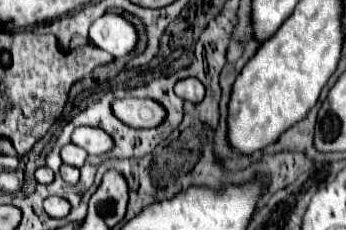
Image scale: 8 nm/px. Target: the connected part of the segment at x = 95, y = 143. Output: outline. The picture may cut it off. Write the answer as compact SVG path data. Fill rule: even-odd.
M75 127L75 131L71 133L71 143L83 147L87 153L93 155L107 153L113 147L111 137L97 127Z

